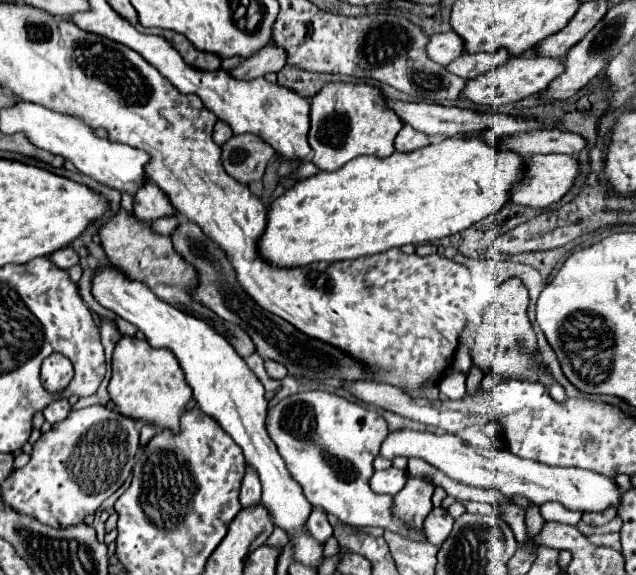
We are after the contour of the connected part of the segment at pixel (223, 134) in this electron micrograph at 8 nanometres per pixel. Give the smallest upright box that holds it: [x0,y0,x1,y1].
[214,122,232,146]

